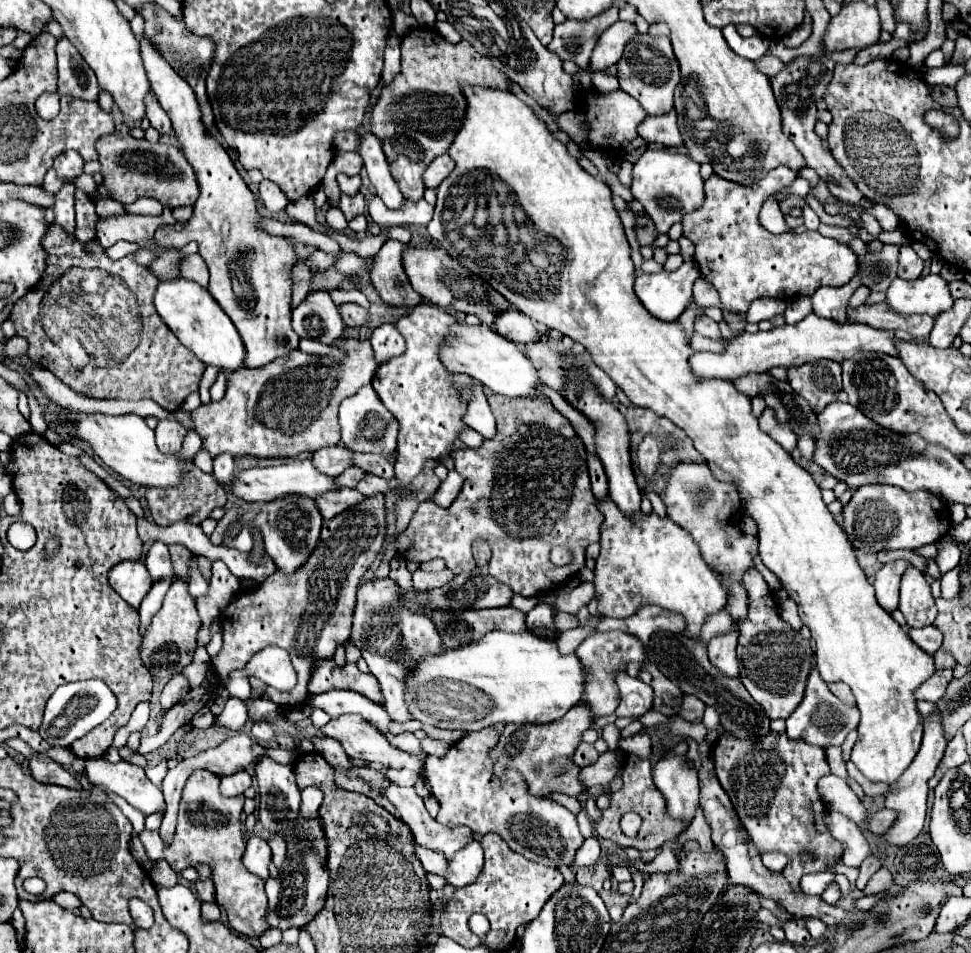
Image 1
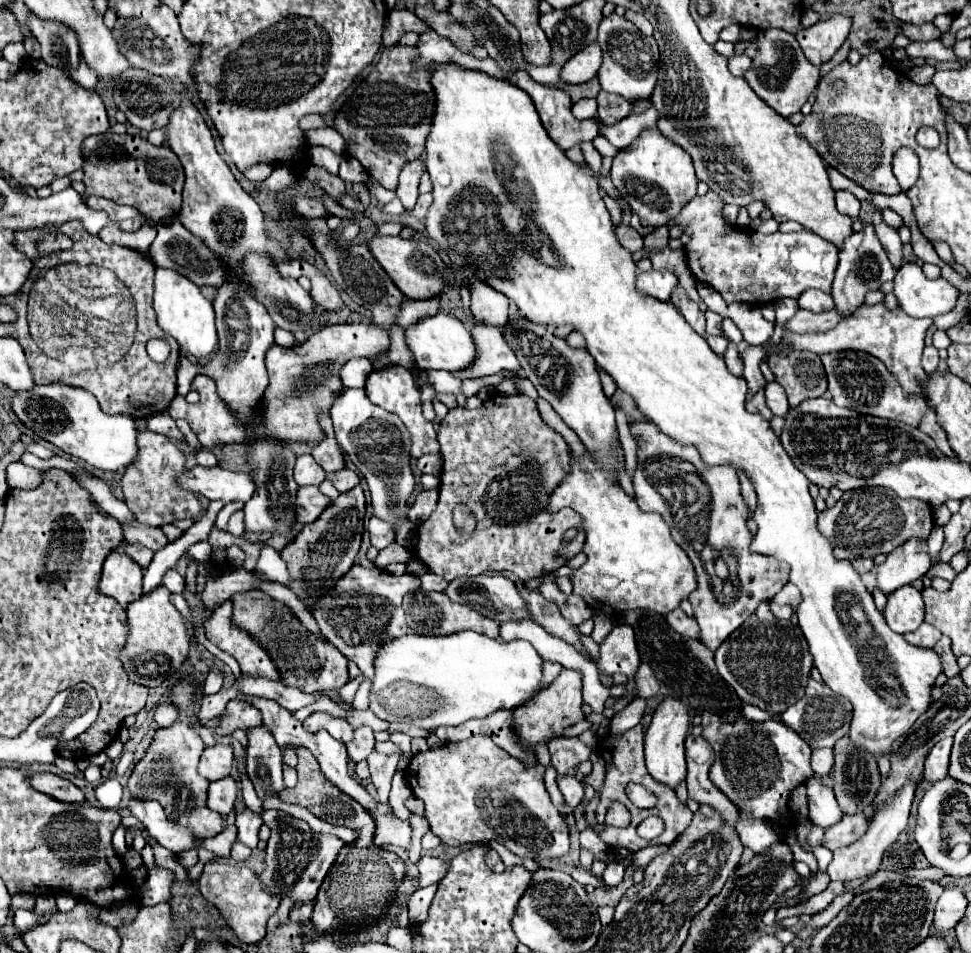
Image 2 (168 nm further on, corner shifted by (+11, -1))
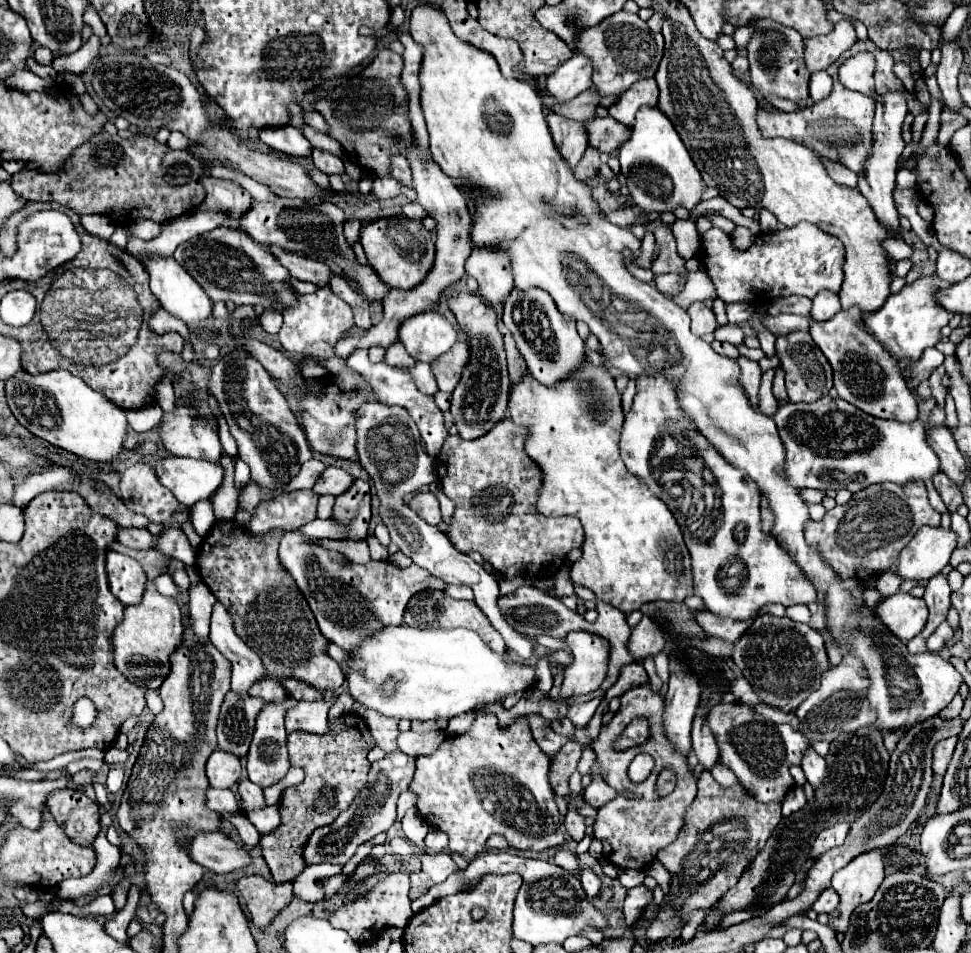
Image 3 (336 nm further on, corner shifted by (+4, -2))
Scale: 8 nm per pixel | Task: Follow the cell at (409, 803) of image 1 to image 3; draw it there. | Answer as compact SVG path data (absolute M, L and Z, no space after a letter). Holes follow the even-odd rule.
M366 709L364 713L364 719L366 719L366 725L370 727L374 739L378 741L378 745L386 751L386 753L392 753L396 751L396 739L400 735L398 731L398 719L392 719L392 717L382 717L382 713L374 711L374 709Z

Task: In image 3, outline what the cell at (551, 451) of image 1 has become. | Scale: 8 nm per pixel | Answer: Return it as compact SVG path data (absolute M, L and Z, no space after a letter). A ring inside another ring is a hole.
M504 419L486 437L474 441L448 435L436 457L442 491L456 503L456 513L448 527L452 545L462 553L478 551L504 577L554 575L562 569L566 553L584 541L584 531L576 517L548 519L536 511L542 471L524 451L526 435L526 427Z

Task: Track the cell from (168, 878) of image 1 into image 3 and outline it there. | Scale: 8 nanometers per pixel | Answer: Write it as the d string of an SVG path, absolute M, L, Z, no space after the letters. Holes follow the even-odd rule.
M216 749L206 763L206 775L210 787L218 787L218 789L234 787L240 779L240 761L238 757L230 757L228 753Z

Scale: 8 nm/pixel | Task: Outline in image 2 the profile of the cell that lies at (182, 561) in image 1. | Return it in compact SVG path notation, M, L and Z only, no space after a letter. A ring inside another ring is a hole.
M125 524L123 532L125 532L125 540L129 544L141 544L153 552L161 550L167 544L167 538L161 532L161 528L151 528L151 526L143 526L143 524L135 524L135 526Z

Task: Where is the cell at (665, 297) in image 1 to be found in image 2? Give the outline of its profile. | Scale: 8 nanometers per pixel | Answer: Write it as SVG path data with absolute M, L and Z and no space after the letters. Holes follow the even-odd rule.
M649 270L649 272L639 272L637 274L639 292L643 292L651 298L663 300L663 302L671 300L671 292L675 290L675 286L677 286L677 278L667 270L663 270L663 272Z

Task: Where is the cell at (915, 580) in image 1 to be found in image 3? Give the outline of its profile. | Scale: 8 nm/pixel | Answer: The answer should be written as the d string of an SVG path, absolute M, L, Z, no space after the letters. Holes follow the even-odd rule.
M898 591L878 605L876 617L900 641L908 643L912 637L916 637L924 629L928 619L928 609L922 599L916 599L910 593Z

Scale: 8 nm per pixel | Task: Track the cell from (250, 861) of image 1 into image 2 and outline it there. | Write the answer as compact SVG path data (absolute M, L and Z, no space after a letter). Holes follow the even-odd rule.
M245 810L245 812L239 812L237 814L237 840L243 842L245 846L249 848L257 848L257 842L259 842L259 828L261 828L261 816L251 812L251 810Z

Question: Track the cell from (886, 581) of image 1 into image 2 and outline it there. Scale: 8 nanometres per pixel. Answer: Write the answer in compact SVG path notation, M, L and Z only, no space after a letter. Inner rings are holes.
M907 540L907 544L895 548L883 564L877 566L877 588L887 596L903 584L911 584L923 578L931 568L927 554L927 542Z

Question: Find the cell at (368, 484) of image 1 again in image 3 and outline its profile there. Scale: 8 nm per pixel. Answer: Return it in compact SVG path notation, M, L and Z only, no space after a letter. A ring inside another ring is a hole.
M326 467L324 473L318 477L316 485L312 487L312 491L318 495L342 495L350 487L352 481L354 477L348 475L344 469Z

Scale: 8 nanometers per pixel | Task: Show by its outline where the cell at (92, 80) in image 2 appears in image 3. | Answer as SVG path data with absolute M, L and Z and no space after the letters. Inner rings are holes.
M92 35L90 41L80 51L66 55L66 57L58 57L58 59L54 59L52 65L54 65L56 71L66 69L66 71L72 71L76 75L82 75L90 67L90 63L94 61L94 57L98 55L98 47L100 47L100 39Z

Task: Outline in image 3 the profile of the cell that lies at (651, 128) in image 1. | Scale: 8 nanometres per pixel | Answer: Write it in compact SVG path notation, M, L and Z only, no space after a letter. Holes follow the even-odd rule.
M594 117L582 125L588 135L588 145L598 149L600 153L610 153L610 151L618 149L630 137L630 127L622 125L620 121L616 121L612 117L606 117L606 119Z

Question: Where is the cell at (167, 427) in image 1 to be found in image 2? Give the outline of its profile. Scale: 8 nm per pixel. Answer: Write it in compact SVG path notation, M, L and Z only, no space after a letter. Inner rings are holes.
M157 432L139 434L139 460L127 468L121 480L125 504L141 524L163 526L183 518L197 518L205 508L195 492L183 490L177 484L177 476L185 472L185 454L167 436Z

